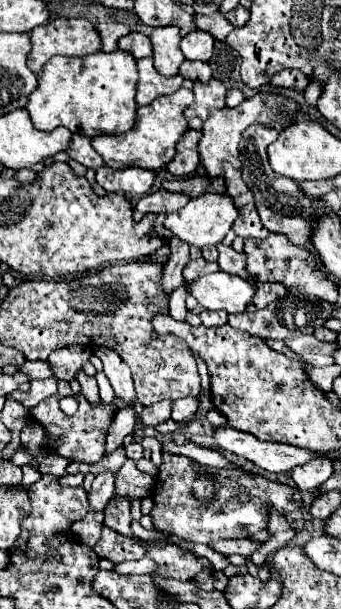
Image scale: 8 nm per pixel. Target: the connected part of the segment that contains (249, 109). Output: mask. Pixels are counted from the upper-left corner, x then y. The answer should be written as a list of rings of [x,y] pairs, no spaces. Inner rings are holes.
[[[257,93],[249,99],[245,99],[241,105],[233,107],[233,109],[213,109],[209,111],[209,117],[205,119],[203,127],[201,127],[201,139],[199,139],[199,157],[201,157],[201,167],[205,167],[207,177],[215,179],[223,175],[223,163],[229,161],[231,157],[237,155],[237,145],[241,141],[241,133],[261,121],[265,127],[271,129],[285,129],[287,125],[291,125],[291,119],[297,115],[297,105],[289,99],[283,99],[281,95],[273,95],[273,93]]]

